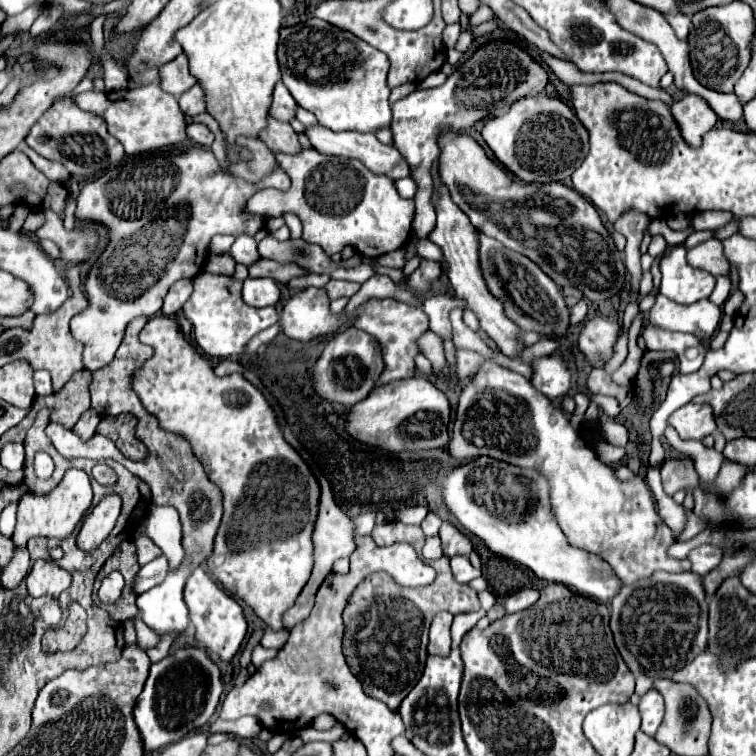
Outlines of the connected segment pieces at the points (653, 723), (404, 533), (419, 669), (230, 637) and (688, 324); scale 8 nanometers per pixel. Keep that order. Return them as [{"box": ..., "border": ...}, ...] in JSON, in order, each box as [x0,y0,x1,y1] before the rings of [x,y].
[{"box":[640,690,664,736],"border":[[[650,690],[640,700],[640,714],[642,714],[642,732],[654,736],[662,718],[664,718],[664,700],[658,690]]]},{"box":[372,520,426,552],"border":[[[394,520],[390,524],[376,526],[372,530],[372,538],[378,546],[390,546],[394,542],[410,542],[418,552],[422,552],[422,546],[426,540],[420,526],[408,526],[408,524],[402,524],[398,520]]]},{"box":[344,556,480,712],"border":[[[448,556],[428,560],[428,564],[436,570],[436,580],[432,584],[422,588],[404,588],[394,584],[392,575],[386,570],[380,570],[360,582],[344,608],[346,662],[352,674],[362,682],[364,692],[376,700],[386,702],[394,712],[424,672],[428,656],[428,628],[432,618],[442,610],[452,614],[480,610],[478,592],[468,584],[458,584],[454,580]]]},{"box":[184,566,246,662],"border":[[[198,566],[186,580],[184,602],[190,610],[190,622],[194,624],[194,630],[196,630],[194,636],[196,636],[198,646],[204,646],[204,650],[208,650],[208,654],[214,654],[224,662],[232,660],[232,656],[238,652],[238,648],[246,636],[246,620],[244,620],[244,614],[242,614],[242,608],[238,606],[238,602],[226,590],[222,590],[202,570],[202,566]]]},{"box":[648,294,722,342],"border":[[[658,294],[656,304],[648,312],[648,318],[650,322],[666,330],[688,332],[688,334],[694,334],[698,340],[706,342],[718,330],[718,324],[722,320],[722,308],[710,302],[708,298],[694,302],[690,306],[682,306]]]}]

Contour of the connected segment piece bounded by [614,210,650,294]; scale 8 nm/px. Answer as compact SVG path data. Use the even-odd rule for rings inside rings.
M624 210L622 216L614 222L616 232L624 234L626 238L626 268L632 274L632 292L638 294L638 280L640 280L640 264L636 264L640 260L640 242L642 242L642 234L644 228L648 226L650 218L638 210Z

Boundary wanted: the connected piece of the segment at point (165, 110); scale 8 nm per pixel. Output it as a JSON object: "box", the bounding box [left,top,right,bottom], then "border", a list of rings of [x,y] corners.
{"box":[70,84,188,154],"border":[[[148,84],[138,90],[118,90],[118,92],[84,92],[70,94],[82,110],[100,114],[106,118],[108,132],[124,146],[126,154],[142,154],[154,152],[160,148],[168,148],[174,144],[182,144],[188,140],[186,134],[186,118],[180,112],[178,100],[172,94],[160,90],[158,84]]]}

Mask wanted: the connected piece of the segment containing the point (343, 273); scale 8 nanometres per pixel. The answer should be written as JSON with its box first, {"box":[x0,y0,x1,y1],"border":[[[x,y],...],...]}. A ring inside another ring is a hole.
{"box":[332,264,376,284],"border":[[[360,264],[356,268],[338,268],[332,272],[332,278],[340,278],[340,280],[352,280],[352,282],[358,282],[358,284],[364,284],[370,276],[374,276],[376,270],[372,264]]]}

